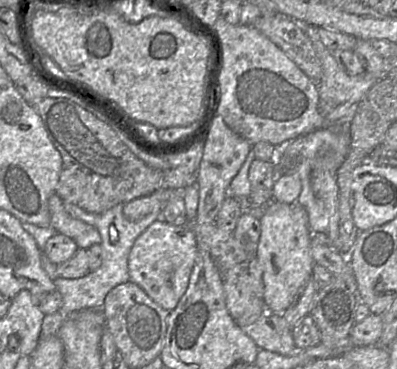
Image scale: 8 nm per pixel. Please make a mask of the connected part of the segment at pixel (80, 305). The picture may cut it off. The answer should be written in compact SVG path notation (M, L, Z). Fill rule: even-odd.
M63 202L63 204L64 209L71 217L95 227L99 232L101 236L100 246L102 248L102 263L98 269L89 272L83 277L66 279L59 277L57 273L57 264L51 262L47 256L42 253L42 267L60 293L62 304L56 313L45 315L41 325L41 336L57 335L63 321L71 313L75 313L82 309L102 309L104 299L108 292L115 286L129 281L128 256L135 240L154 221L162 218L161 211L152 211L140 220L131 222L123 215L122 210L124 204L117 204L109 210L99 214L86 212L69 202ZM110 226L114 226L118 232L118 239L115 242L112 242L109 237Z

